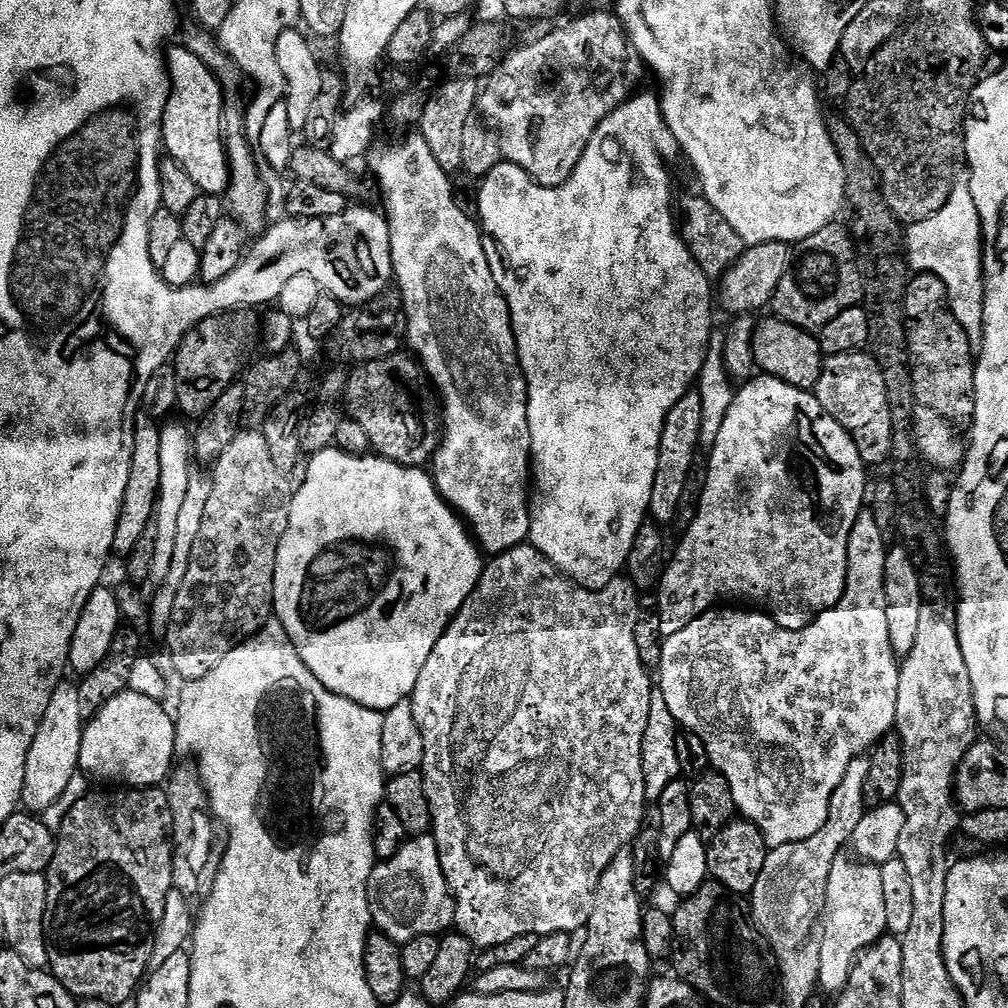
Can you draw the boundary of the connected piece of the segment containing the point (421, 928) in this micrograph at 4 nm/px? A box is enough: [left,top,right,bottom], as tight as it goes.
[368,835,456,946]

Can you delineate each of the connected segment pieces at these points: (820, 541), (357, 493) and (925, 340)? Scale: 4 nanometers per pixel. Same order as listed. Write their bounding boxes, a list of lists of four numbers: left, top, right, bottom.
[[658,374,866,638],[272,446,486,713],[904,272,976,426]]

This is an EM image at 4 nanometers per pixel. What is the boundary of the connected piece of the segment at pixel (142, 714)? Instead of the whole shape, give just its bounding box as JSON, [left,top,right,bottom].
[79,690,178,789]

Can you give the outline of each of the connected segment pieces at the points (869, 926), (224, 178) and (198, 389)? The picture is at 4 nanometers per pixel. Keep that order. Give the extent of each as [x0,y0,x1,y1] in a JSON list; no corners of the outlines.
[[820,853,886,994],[162,46,228,197],[174,310,262,418]]

